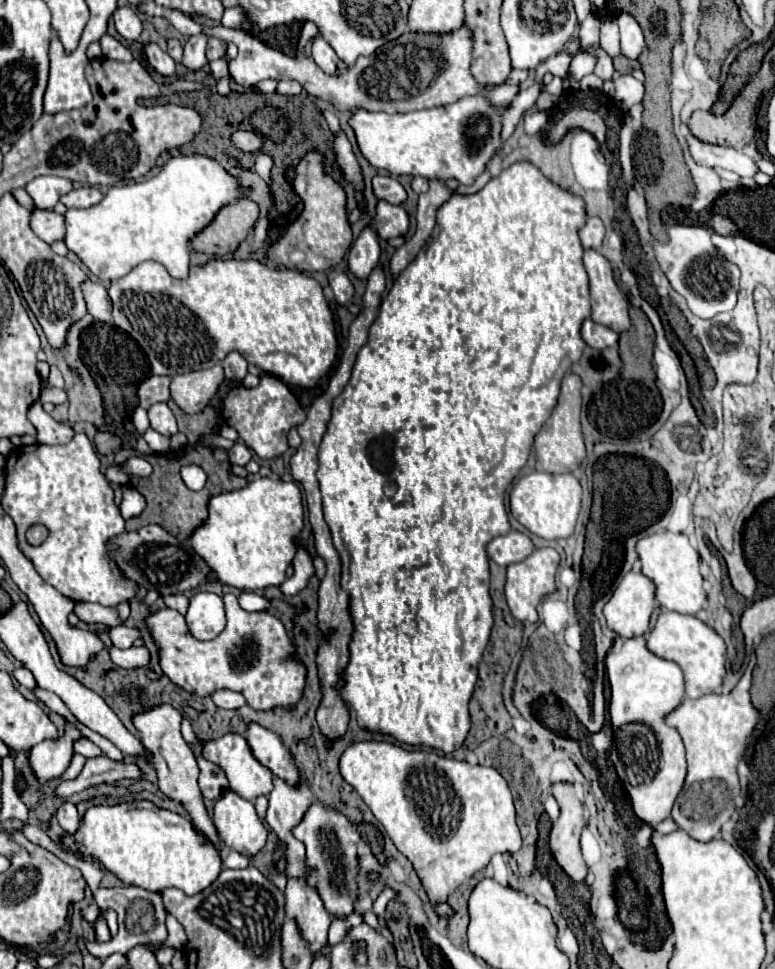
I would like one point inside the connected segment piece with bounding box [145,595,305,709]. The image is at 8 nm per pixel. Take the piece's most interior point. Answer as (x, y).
(259, 669)

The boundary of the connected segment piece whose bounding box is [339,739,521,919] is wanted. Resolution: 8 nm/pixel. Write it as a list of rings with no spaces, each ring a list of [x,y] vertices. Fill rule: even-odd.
[[[371,739],[349,745],[339,759],[339,769],[343,779],[355,787],[355,791],[385,827],[395,847],[413,863],[413,869],[421,879],[433,909],[443,919],[455,915],[455,909],[449,905],[449,897],[465,883],[465,879],[471,879],[477,871],[485,869],[495,853],[513,853],[521,847],[511,791],[507,781],[493,767],[469,765],[467,761],[439,757],[433,751],[409,751],[387,741]],[[417,767],[435,767],[445,771],[461,799],[461,823],[457,831],[451,833],[445,841],[431,837],[427,827],[421,823],[417,807],[413,805],[413,789],[409,787],[407,777]]]

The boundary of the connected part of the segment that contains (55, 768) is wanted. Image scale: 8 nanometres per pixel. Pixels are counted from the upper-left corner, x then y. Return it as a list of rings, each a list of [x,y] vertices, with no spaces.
[[[67,725],[67,731],[57,741],[43,741],[29,751],[29,767],[39,783],[61,777],[73,757],[73,741],[79,739],[79,731]]]

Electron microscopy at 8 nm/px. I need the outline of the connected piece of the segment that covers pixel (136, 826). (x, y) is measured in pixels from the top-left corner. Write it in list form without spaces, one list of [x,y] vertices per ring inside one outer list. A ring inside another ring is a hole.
[[[145,799],[113,807],[89,807],[79,829],[73,835],[65,833],[61,837],[61,845],[71,853],[99,861],[125,885],[135,885],[147,891],[177,887],[187,895],[197,895],[221,873],[219,851],[195,831],[187,817],[161,809]]]

